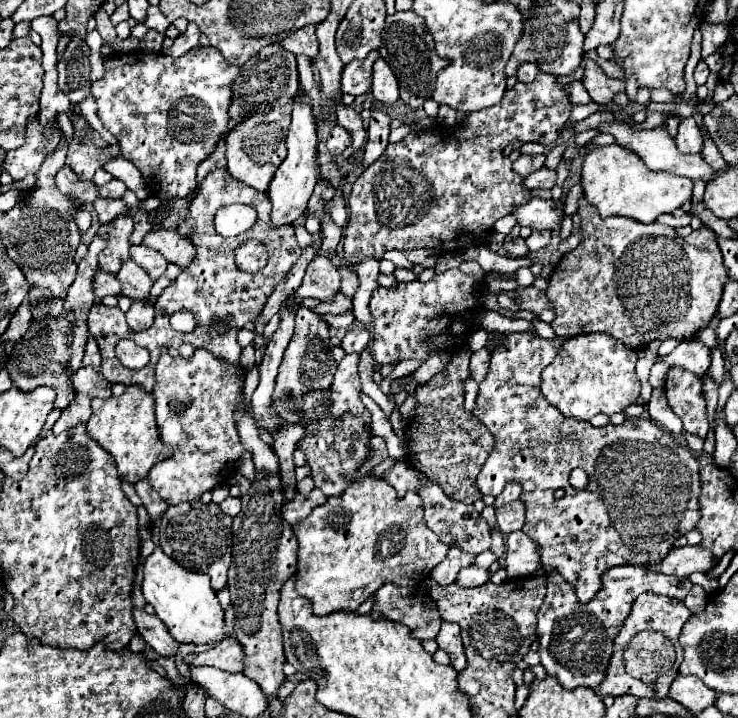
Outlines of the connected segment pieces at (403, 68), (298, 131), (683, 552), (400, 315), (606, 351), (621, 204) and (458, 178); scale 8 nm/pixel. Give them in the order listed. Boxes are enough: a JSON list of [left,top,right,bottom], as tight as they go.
[[378,11,446,109],[268,93,318,227],[648,547,716,577],[370,269,488,363],[542,333,640,421],[580,145,692,223],[344,71,572,265]]

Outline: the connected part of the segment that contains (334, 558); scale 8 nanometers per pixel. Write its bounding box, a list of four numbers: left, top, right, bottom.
[292,475,450,615]

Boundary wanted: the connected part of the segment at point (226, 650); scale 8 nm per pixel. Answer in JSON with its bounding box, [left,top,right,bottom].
[190,637,242,673]

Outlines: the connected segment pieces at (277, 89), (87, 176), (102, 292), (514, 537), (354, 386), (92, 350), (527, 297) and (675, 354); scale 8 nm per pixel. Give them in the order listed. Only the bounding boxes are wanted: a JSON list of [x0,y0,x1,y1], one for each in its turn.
[[230,43,300,129],[66,115,120,181],[94,273,120,299],[506,531,540,577],[328,353,372,427],[82,335,100,369],[516,287,556,323],[658,339,710,375]]

